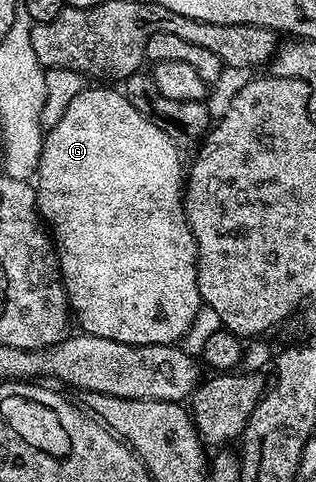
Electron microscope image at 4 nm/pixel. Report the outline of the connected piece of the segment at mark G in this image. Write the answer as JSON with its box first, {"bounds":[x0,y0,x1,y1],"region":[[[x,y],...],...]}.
{"bounds":[35,86,199,344],"region":[[[86,86],[82,92],[75,94],[75,98],[71,98],[71,106],[63,110],[63,118],[59,118],[56,126],[46,131],[46,144],[41,147],[41,161],[35,177],[40,211],[51,228],[53,223],[56,247],[60,251],[62,248],[65,252],[63,283],[68,293],[72,315],[76,319],[77,316],[81,319],[80,331],[99,338],[111,338],[124,344],[167,344],[170,341],[180,341],[189,331],[190,322],[199,309],[195,302],[193,305],[197,288],[196,282],[193,281],[193,264],[189,264],[189,260],[193,260],[193,244],[189,244],[189,232],[185,232],[185,224],[181,224],[181,212],[177,212],[177,179],[183,175],[181,156],[177,153],[180,151],[178,145],[174,144],[173,137],[157,123],[156,119],[146,116],[123,93],[116,92],[113,88]]]}

